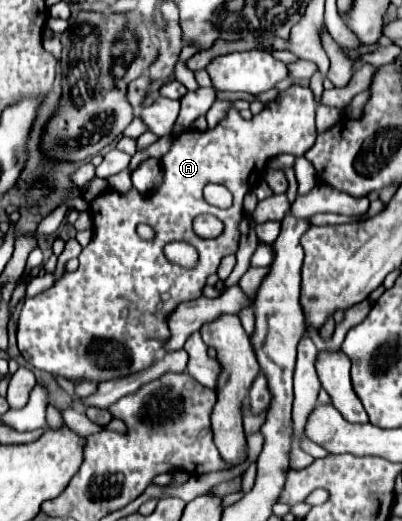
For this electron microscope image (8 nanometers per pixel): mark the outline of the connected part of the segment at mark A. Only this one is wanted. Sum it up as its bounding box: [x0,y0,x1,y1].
[17,84,317,384]

